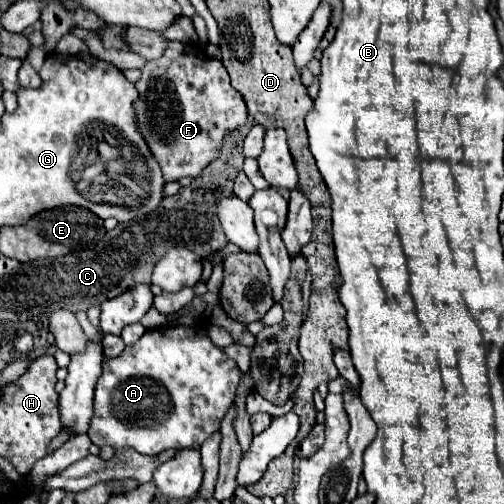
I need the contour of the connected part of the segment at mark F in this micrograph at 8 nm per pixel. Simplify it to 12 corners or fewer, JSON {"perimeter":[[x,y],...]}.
{"perimeter":[[167,42],[135,82],[165,182],[197,176],[247,108],[221,60]]}

